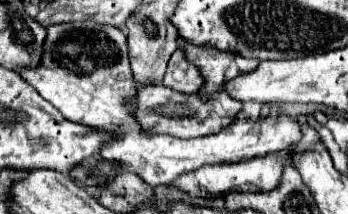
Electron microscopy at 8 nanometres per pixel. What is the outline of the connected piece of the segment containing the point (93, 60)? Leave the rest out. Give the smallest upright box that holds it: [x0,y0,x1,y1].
[21,20,303,186]

